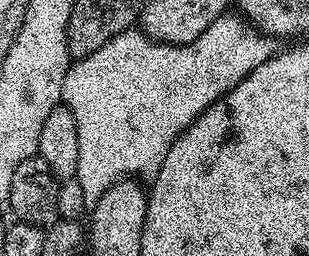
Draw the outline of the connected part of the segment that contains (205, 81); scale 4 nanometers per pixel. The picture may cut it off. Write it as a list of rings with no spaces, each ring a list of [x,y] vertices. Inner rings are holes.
[[[241,16],[217,17],[192,43],[169,45],[154,41],[141,28],[125,29],[120,35],[108,39],[104,47],[92,51],[92,55],[77,58],[64,75],[62,101],[76,119],[76,136],[80,139],[80,163],[76,180],[84,191],[87,206],[92,207],[108,187],[127,179],[152,179],[164,163],[164,155],[176,143],[176,139],[212,103],[216,103],[236,83],[240,83],[260,63],[274,56],[275,38],[258,32]]]

